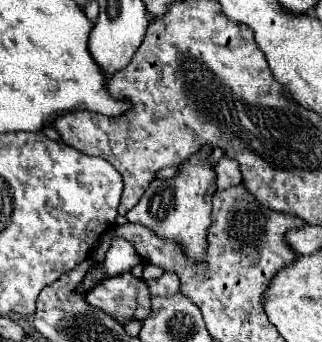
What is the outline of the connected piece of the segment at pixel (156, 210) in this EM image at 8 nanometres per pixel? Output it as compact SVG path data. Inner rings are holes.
M204 146L200 152L190 156L186 162L178 166L178 172L170 180L154 180L140 202L126 214L130 222L138 222L142 226L152 228L158 236L172 238L184 246L186 256L194 260L202 260L206 252L206 230L210 226L210 210L212 196L216 192L216 172L210 164L212 148Z

